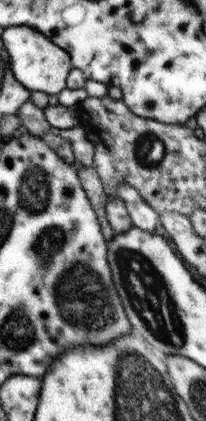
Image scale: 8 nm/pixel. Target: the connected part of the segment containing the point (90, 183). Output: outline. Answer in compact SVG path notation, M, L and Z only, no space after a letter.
M84 167L83 170L78 171L78 177L93 210L96 212L101 232L105 235L107 241L111 240L115 232L106 217L106 202L109 198L106 194L103 181L94 167Z

